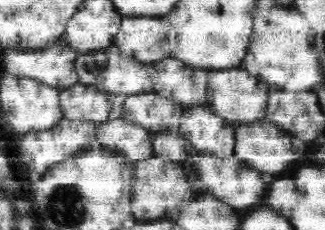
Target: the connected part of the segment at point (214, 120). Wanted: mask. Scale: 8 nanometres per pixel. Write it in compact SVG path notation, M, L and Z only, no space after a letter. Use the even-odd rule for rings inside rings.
M207 105L188 106L181 116L180 126L178 130L185 140L191 143L197 153L209 153L216 158L232 157L236 144L235 131L237 126L228 120L223 120L217 116Z

